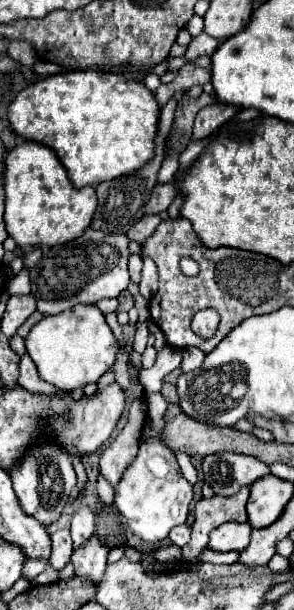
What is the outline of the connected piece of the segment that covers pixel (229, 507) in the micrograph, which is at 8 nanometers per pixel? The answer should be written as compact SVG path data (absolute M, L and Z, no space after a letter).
M242 488L238 494L230 498L214 496L214 498L202 498L196 504L196 520L192 524L192 538L182 548L184 562L194 562L200 552L208 546L210 532L216 530L224 522L246 522L246 500L248 500L248 488Z

